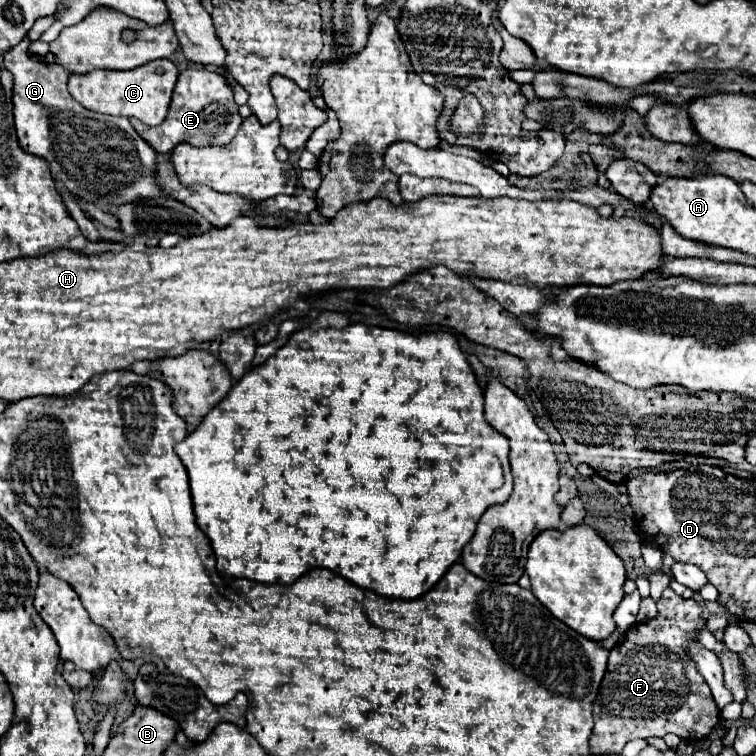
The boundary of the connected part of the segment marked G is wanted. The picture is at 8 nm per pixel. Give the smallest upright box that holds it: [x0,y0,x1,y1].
[4,44,164,212]

